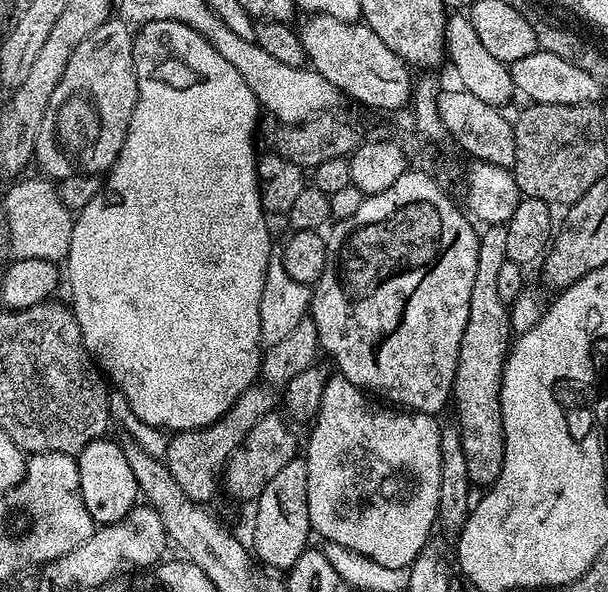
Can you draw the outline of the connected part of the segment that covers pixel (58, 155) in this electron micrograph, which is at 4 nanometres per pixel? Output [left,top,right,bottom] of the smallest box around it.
[36,17,137,181]

